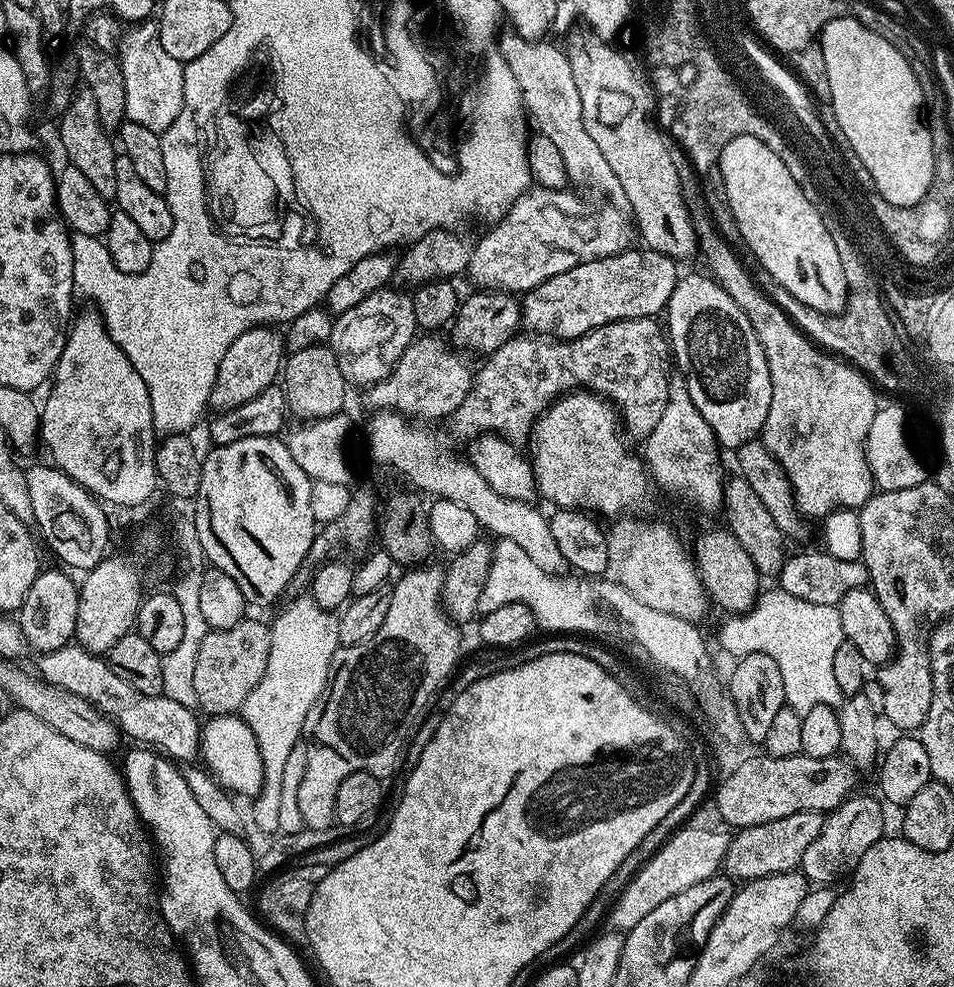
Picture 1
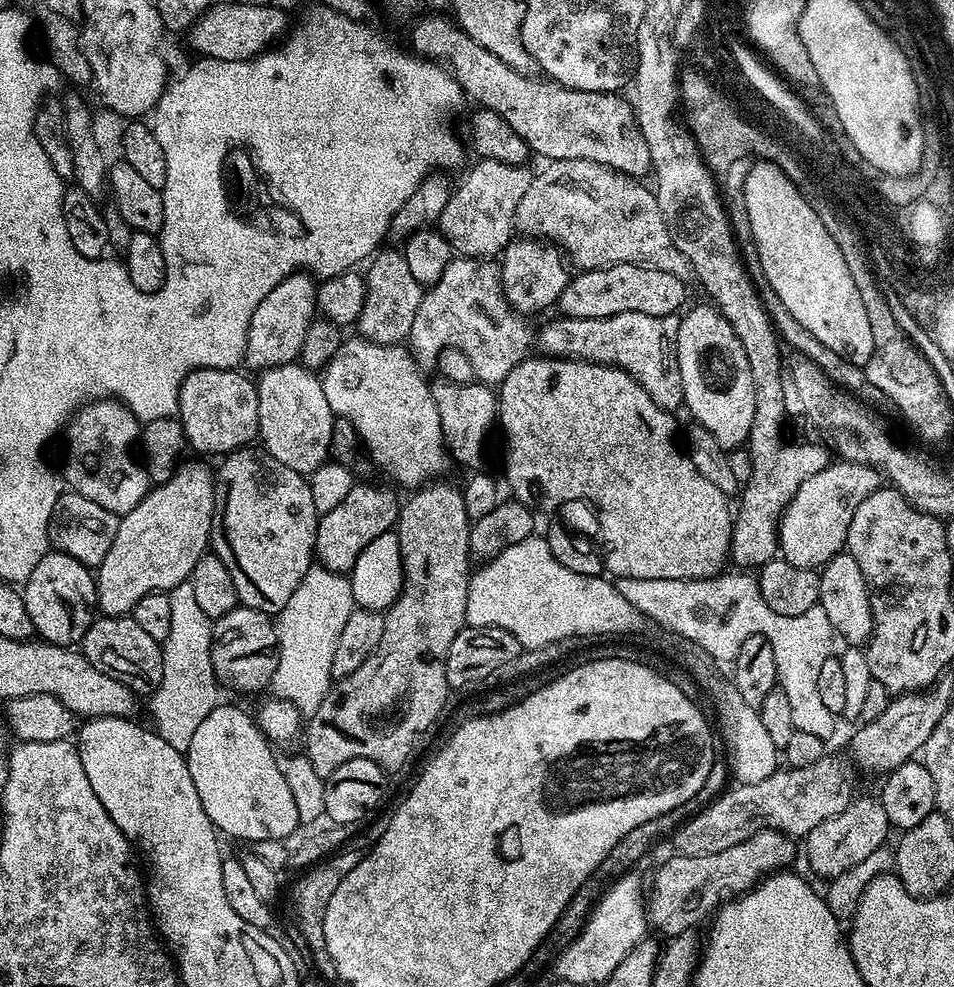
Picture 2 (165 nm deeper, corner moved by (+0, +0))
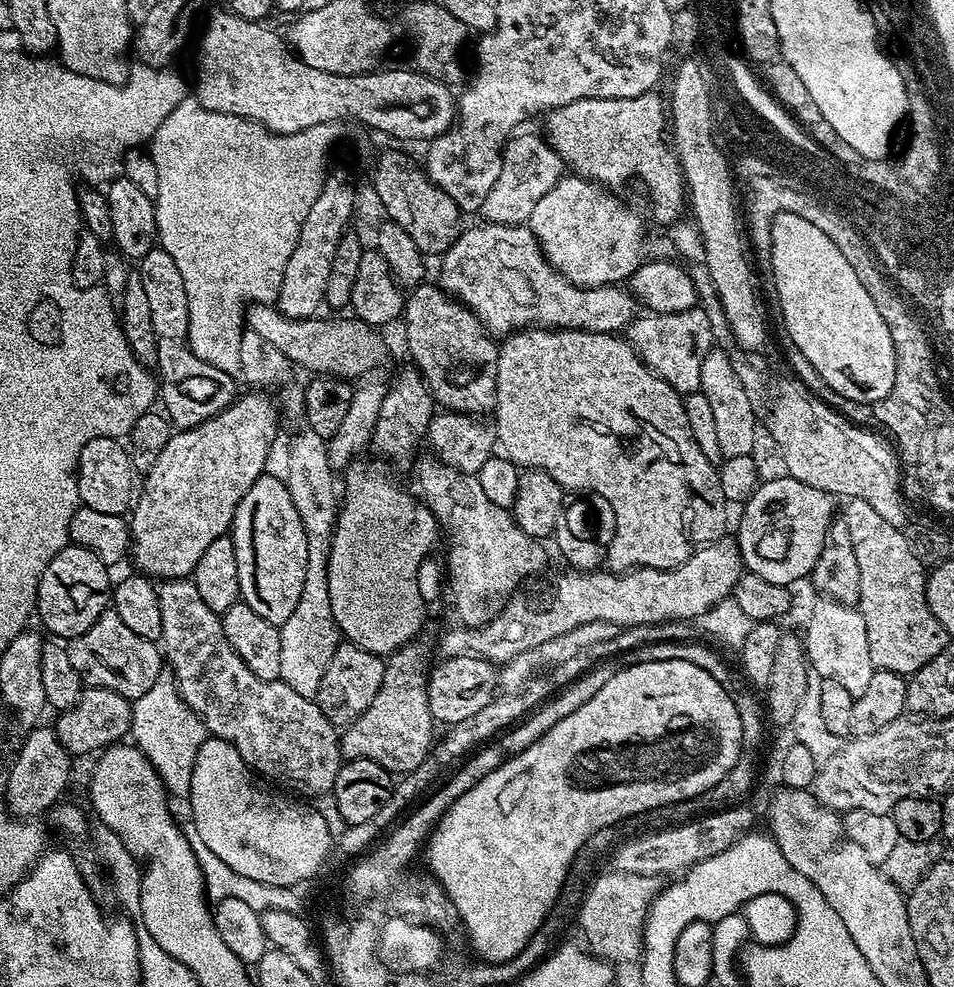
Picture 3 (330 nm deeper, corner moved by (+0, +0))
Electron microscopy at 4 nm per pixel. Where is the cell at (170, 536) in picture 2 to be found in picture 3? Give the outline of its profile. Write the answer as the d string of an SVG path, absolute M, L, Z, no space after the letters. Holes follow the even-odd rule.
M248 390L248 393L237 395L230 406L226 406L226 410L222 410L218 414L214 414L214 418L206 418L206 422L202 422L193 428L173 431L172 436L166 442L162 454L158 454L158 462L154 462L154 466L143 477L144 489L139 489L138 495L135 497L134 503L130 509L130 556L136 559L136 564L141 573L149 578L155 578L157 581L166 580L182 580L191 577L192 572L198 566L198 558L202 558L202 554L210 547L210 542L214 542L214 538L229 535L232 519L234 518L234 510L238 506L238 502L242 502L242 494L246 494L246 490L250 490L250 486L254 484L259 476L265 475L268 464L268 451L272 448L272 439L276 436L276 412L278 416L278 408L267 391L264 390Z

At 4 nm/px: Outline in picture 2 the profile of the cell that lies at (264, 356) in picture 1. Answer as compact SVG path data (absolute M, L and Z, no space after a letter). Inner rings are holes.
M295 270L262 302L258 302L258 310L254 310L254 318L250 318L248 337L244 339L243 363L255 370L272 368L276 364L290 364L300 360L302 342L306 342L306 330L310 330L312 321L317 319L316 290L318 284L307 271Z

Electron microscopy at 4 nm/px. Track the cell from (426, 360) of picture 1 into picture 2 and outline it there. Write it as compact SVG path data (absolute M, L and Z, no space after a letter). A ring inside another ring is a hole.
M457 255L442 270L442 278L431 284L422 302L418 302L418 314L414 314L414 326L406 344L424 370L447 348L457 348L464 352L479 383L499 386L506 374L529 359L533 351L534 328L524 320L527 319L512 309L504 297L499 263L488 258Z

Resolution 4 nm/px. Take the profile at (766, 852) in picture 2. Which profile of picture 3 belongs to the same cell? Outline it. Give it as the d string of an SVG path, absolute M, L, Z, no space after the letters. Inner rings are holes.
M608 870L605 876L599 876L597 875L589 883L578 909L580 928L584 931L585 938L588 939L587 951L593 956L599 956L601 960L607 960L613 966L628 964L631 960L639 961L644 951L644 923L648 921L648 912L652 908L652 903L662 891L661 877L626 874L615 870Z

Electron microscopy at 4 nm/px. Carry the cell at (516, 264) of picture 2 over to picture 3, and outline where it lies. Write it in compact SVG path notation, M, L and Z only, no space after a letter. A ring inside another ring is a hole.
M565 174L530 213L527 225L535 234L544 257L554 270L558 270L558 274L574 282L574 286L620 286L645 263L644 220L616 195L615 191L584 176Z

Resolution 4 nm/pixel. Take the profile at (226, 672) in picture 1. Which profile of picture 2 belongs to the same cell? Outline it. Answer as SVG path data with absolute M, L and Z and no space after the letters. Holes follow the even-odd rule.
M237 606L215 621L210 662L217 681L225 689L233 688L236 692L260 692L263 688L265 691L274 678L274 670L278 670L280 643L276 630L277 625L269 613L243 606Z

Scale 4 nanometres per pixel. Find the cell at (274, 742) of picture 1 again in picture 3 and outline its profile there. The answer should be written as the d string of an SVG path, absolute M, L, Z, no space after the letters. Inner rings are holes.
M310 429L301 430L288 444L284 481L298 516L302 518L302 530L306 530L306 582L302 582L302 598L298 598L294 614L279 625L282 638L280 679L290 686L290 690L302 694L302 698L315 700L318 686L322 686L322 674L326 674L326 666L330 666L330 658L334 658L334 650L338 650L342 642L342 633L330 606L328 585L328 559L339 503L338 490L336 492L332 478L334 472L329 466L327 441Z

